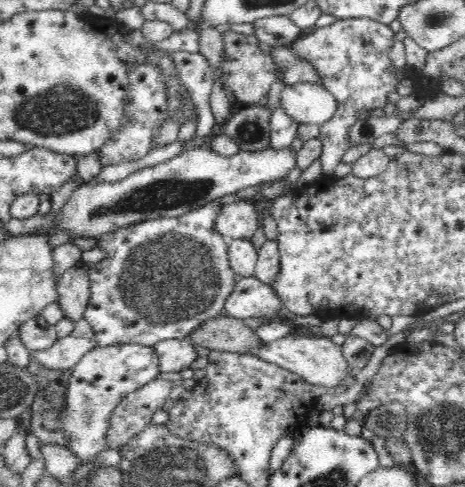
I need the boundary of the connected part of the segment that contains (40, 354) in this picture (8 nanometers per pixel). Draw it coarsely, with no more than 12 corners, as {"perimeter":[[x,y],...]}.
{"perimeter":[[83,318],[71,334],[32,358],[51,370],[72,369],[97,347]]}

